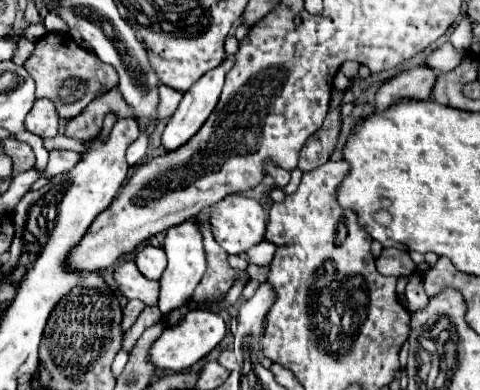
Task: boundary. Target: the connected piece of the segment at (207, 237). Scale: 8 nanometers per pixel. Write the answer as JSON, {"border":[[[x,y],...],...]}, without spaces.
{"border":[[[196,216],[196,222],[198,222],[198,228],[202,230],[202,236],[204,236],[208,270],[206,270],[206,274],[202,278],[202,286],[196,288],[192,298],[196,302],[202,302],[202,300],[220,300],[232,288],[234,280],[248,282],[250,276],[248,276],[246,270],[236,270],[236,268],[232,268],[228,264],[228,254],[224,254],[224,250],[220,250],[220,246],[212,238],[210,222],[204,216]]]}

